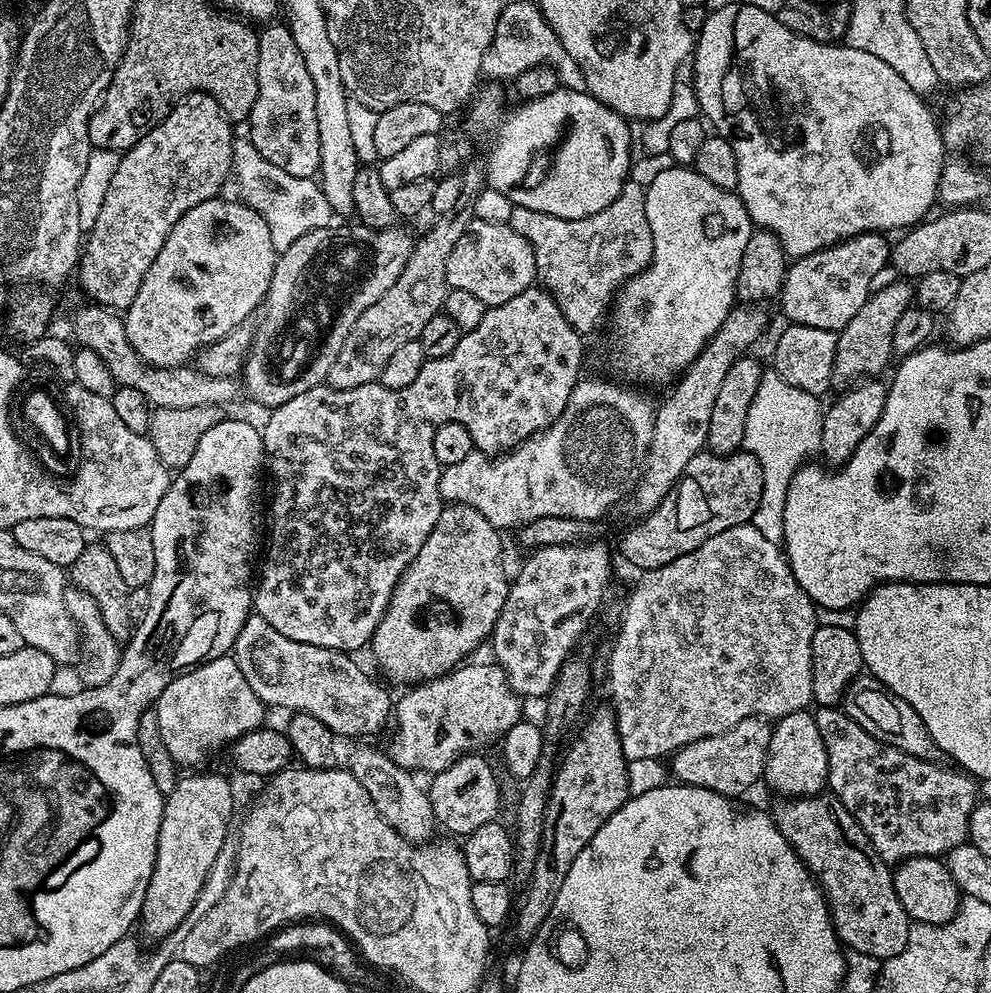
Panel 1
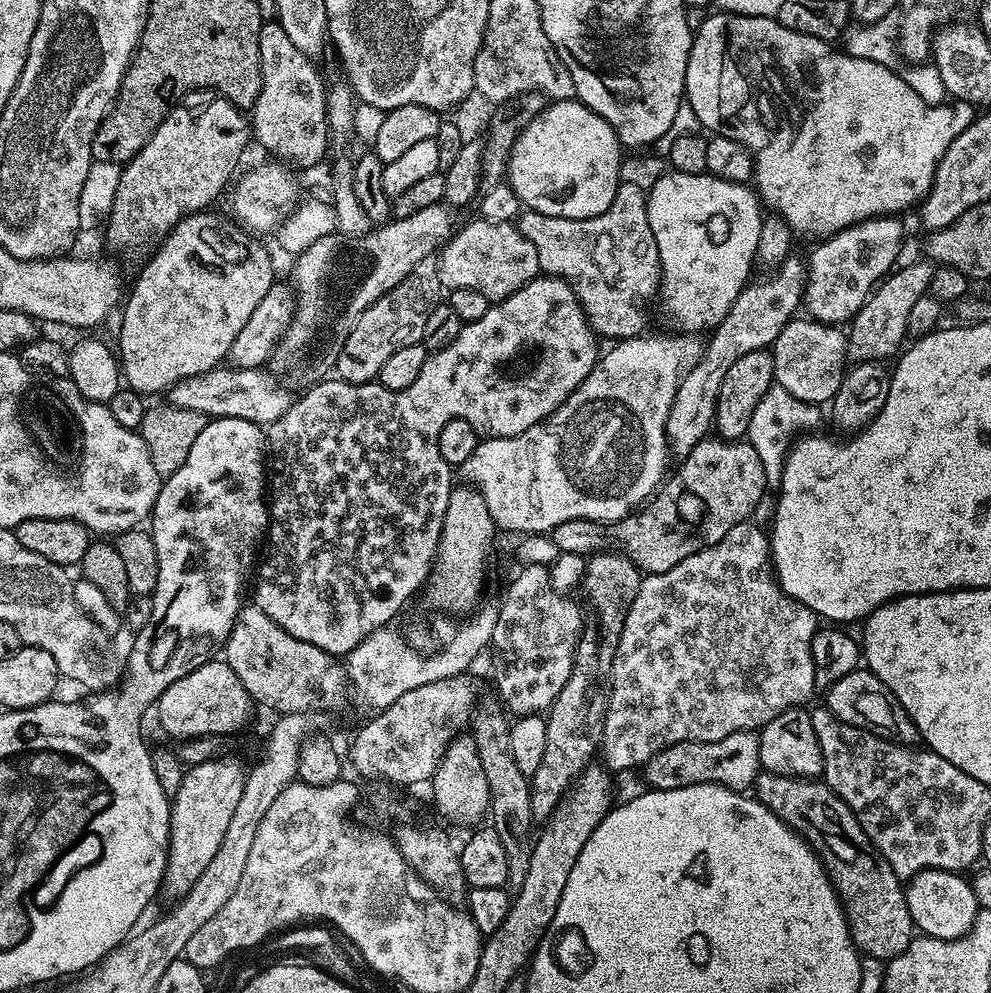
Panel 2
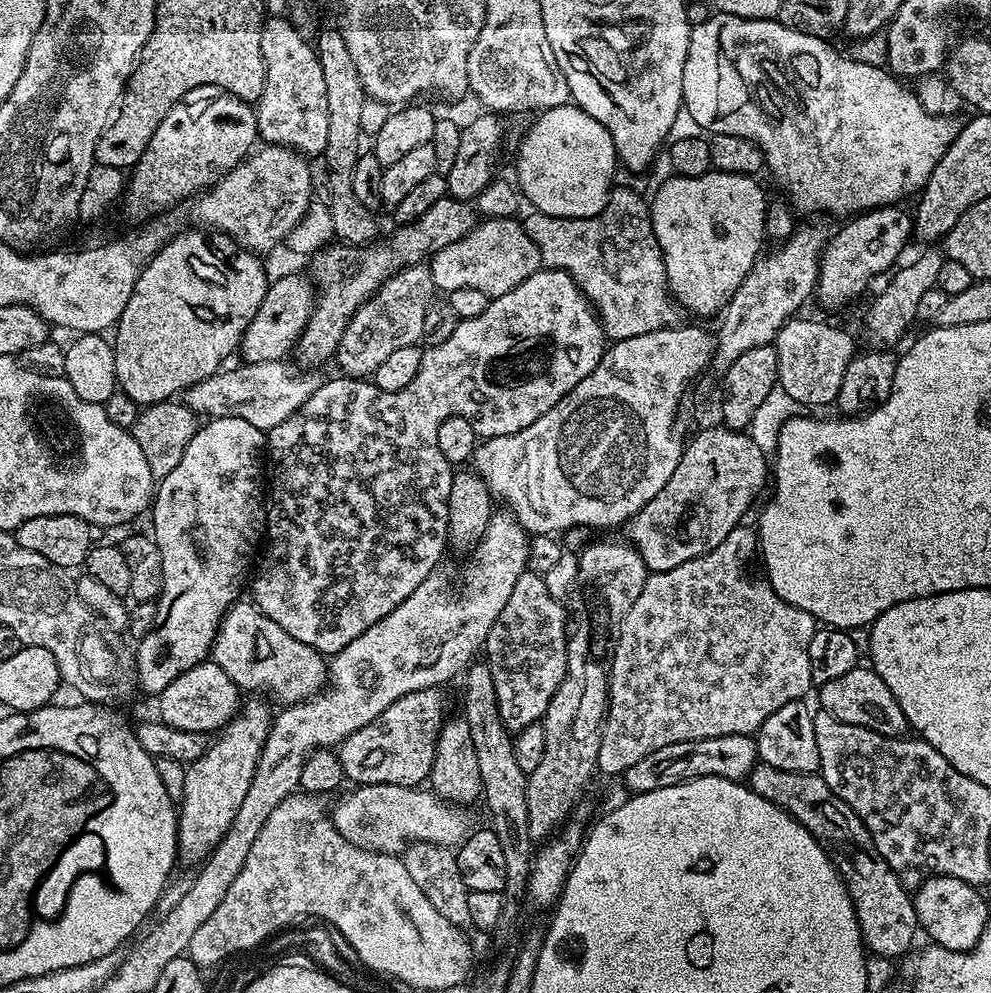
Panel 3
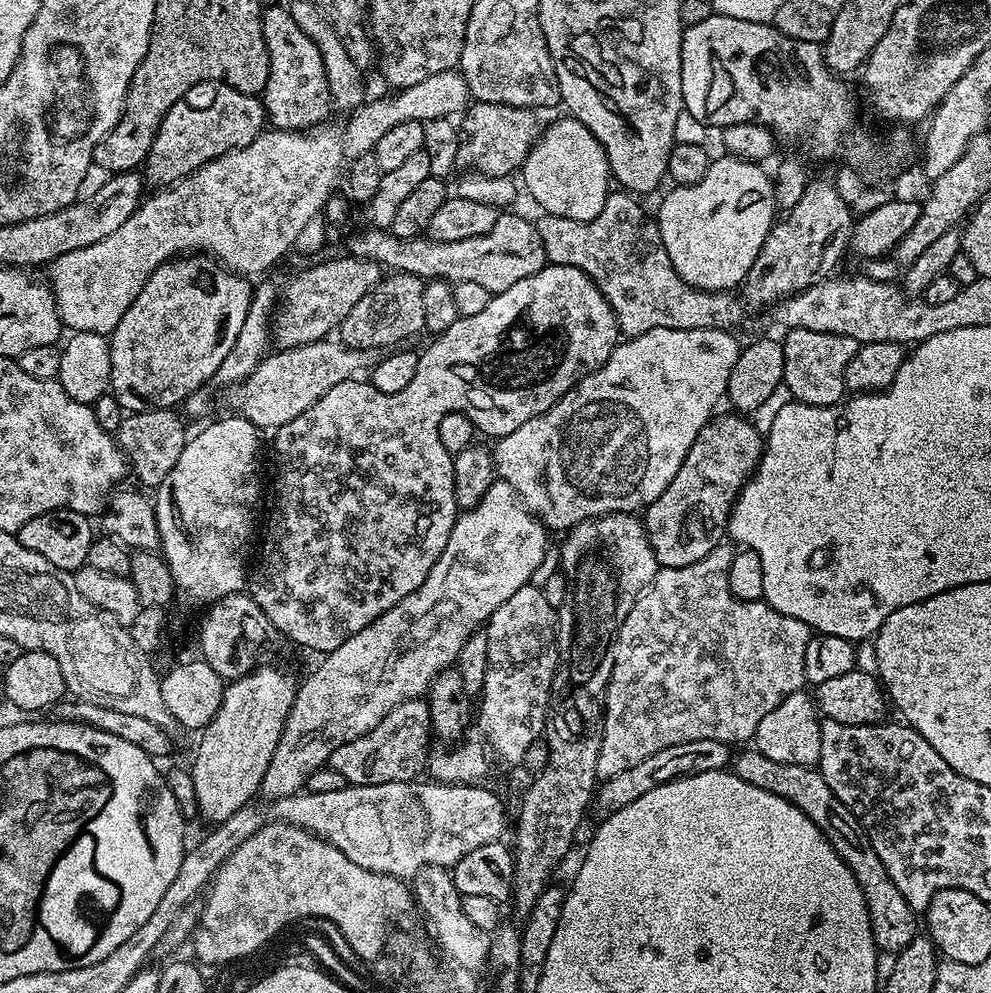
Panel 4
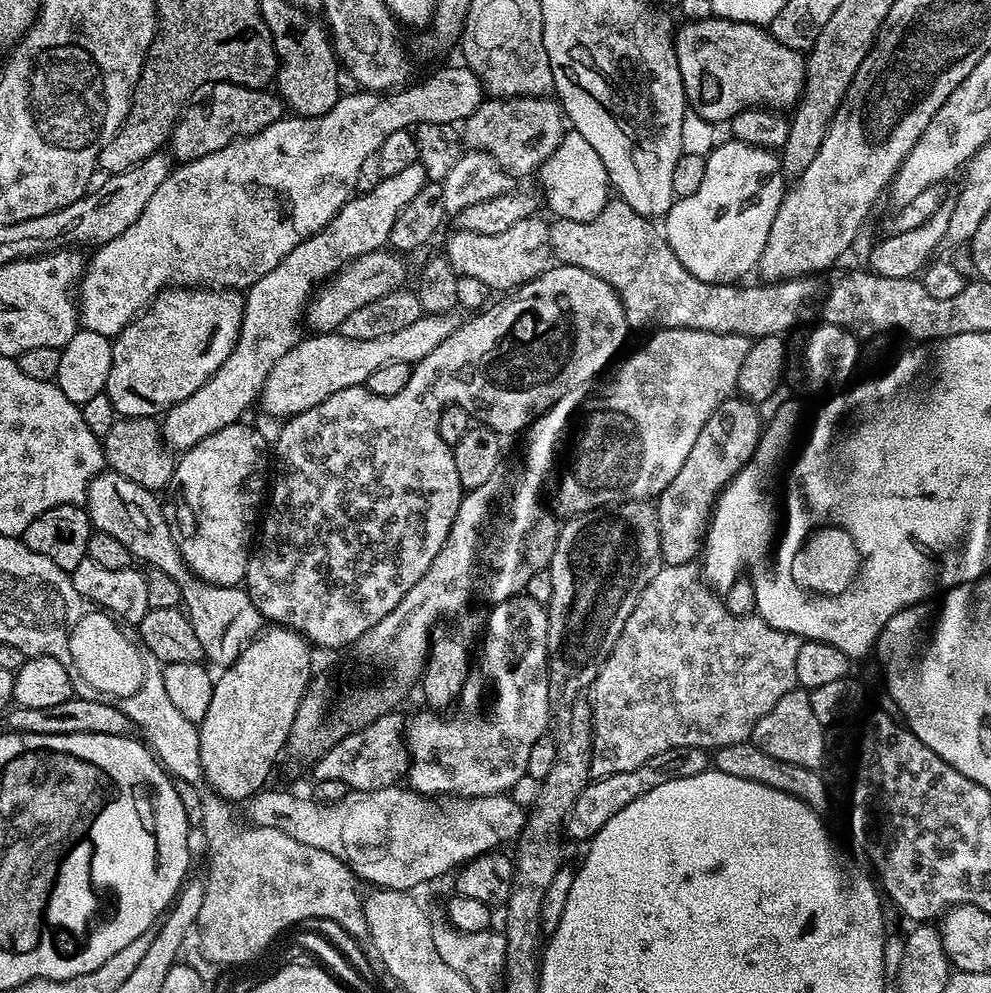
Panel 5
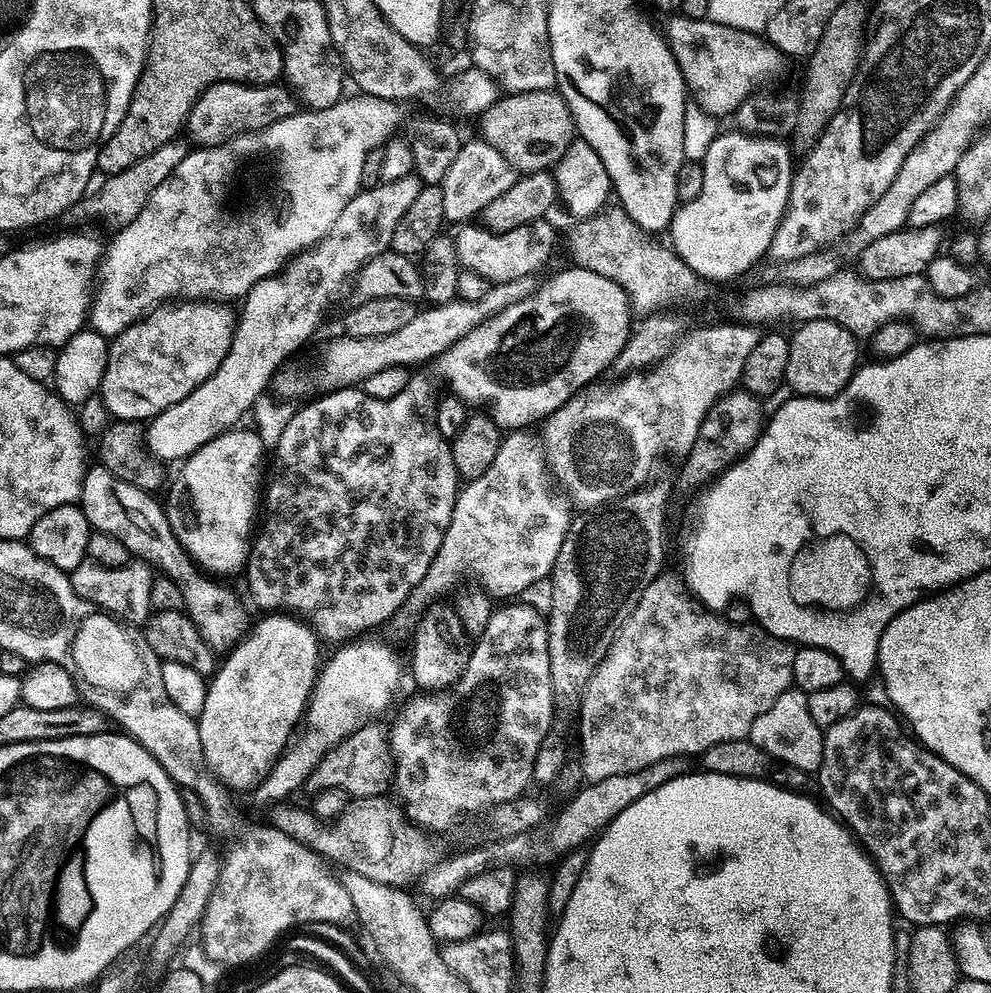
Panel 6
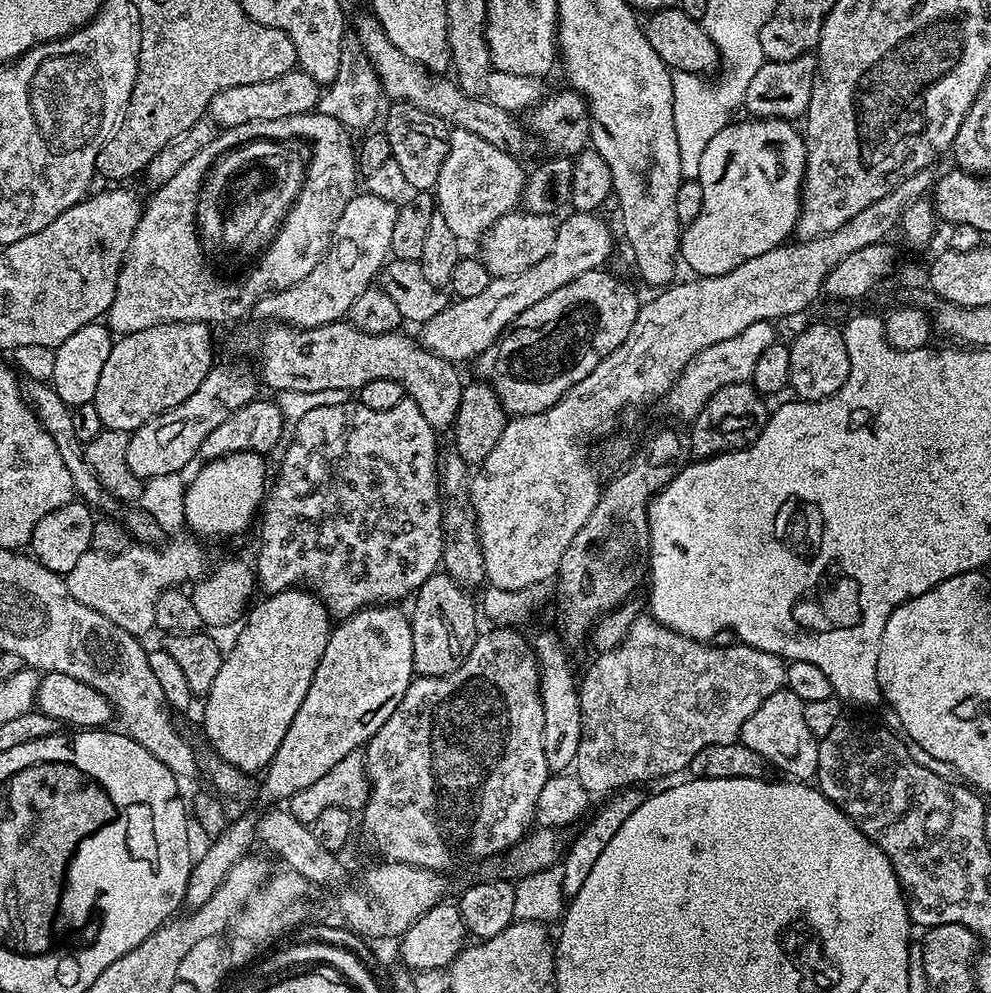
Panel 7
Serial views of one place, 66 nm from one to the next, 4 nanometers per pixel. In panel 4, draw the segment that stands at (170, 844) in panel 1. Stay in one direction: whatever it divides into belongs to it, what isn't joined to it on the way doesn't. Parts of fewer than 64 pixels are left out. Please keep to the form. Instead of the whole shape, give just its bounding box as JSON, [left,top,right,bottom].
[190,666,297,825]

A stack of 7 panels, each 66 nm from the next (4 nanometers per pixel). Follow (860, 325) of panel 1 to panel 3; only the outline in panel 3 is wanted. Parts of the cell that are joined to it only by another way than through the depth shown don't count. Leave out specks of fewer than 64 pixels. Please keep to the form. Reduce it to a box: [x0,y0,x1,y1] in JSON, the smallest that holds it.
[864,251,945,350]

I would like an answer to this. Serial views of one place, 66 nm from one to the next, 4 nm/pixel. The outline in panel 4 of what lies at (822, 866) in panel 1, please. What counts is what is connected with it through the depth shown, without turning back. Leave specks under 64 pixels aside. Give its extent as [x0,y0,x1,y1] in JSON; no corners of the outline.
[730,750,918,953]

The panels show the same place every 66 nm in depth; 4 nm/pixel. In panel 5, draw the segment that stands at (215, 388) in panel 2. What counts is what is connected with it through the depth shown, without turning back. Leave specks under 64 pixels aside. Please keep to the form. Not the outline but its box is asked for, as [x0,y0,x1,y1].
[258,314,458,418]

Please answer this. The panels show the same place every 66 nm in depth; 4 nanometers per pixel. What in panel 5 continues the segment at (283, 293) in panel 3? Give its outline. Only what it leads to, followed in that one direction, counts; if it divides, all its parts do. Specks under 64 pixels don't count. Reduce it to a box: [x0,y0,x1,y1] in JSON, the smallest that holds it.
[306,250,408,333]

